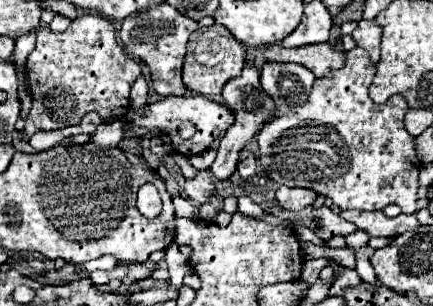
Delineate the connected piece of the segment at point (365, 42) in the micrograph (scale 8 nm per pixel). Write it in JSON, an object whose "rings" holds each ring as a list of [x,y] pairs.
{"rings":[[[362,19],[362,21],[358,23],[358,27],[356,27],[356,31],[352,33],[352,37],[356,39],[358,47],[362,47],[362,49],[366,49],[366,51],[370,53],[370,59],[372,59],[374,63],[380,59],[382,27],[380,27],[374,19],[370,19],[370,21]]]}

